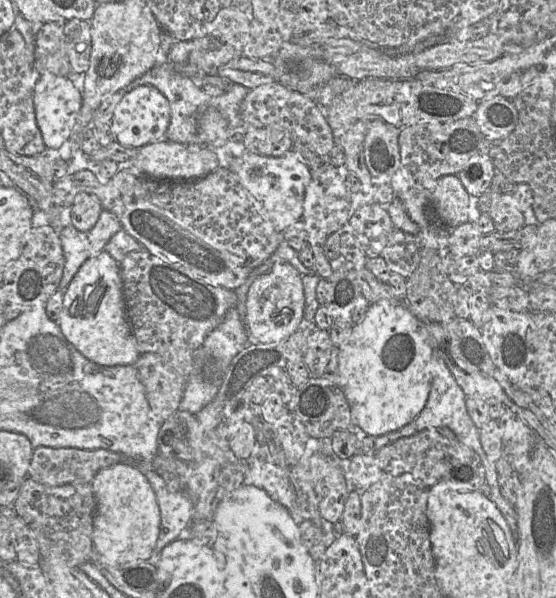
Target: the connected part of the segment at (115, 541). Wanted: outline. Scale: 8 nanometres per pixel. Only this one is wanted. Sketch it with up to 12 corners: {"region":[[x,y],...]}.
{"region":[[100,470],[92,542],[101,564],[147,561],[161,516],[145,475]]}

